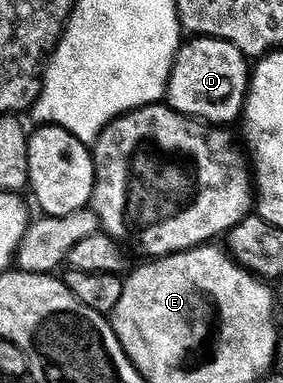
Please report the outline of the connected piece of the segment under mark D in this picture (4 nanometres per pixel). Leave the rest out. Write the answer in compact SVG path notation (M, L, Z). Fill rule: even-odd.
M194 35L189 38L179 49L174 59L174 70L170 73L170 79L166 86L165 104L177 113L183 113L189 117L197 117L199 121L205 121L219 127L229 126L229 121L234 121L243 116L244 98L248 92L248 82L252 76L251 66L246 66L247 54L236 48L232 43L213 35Z

